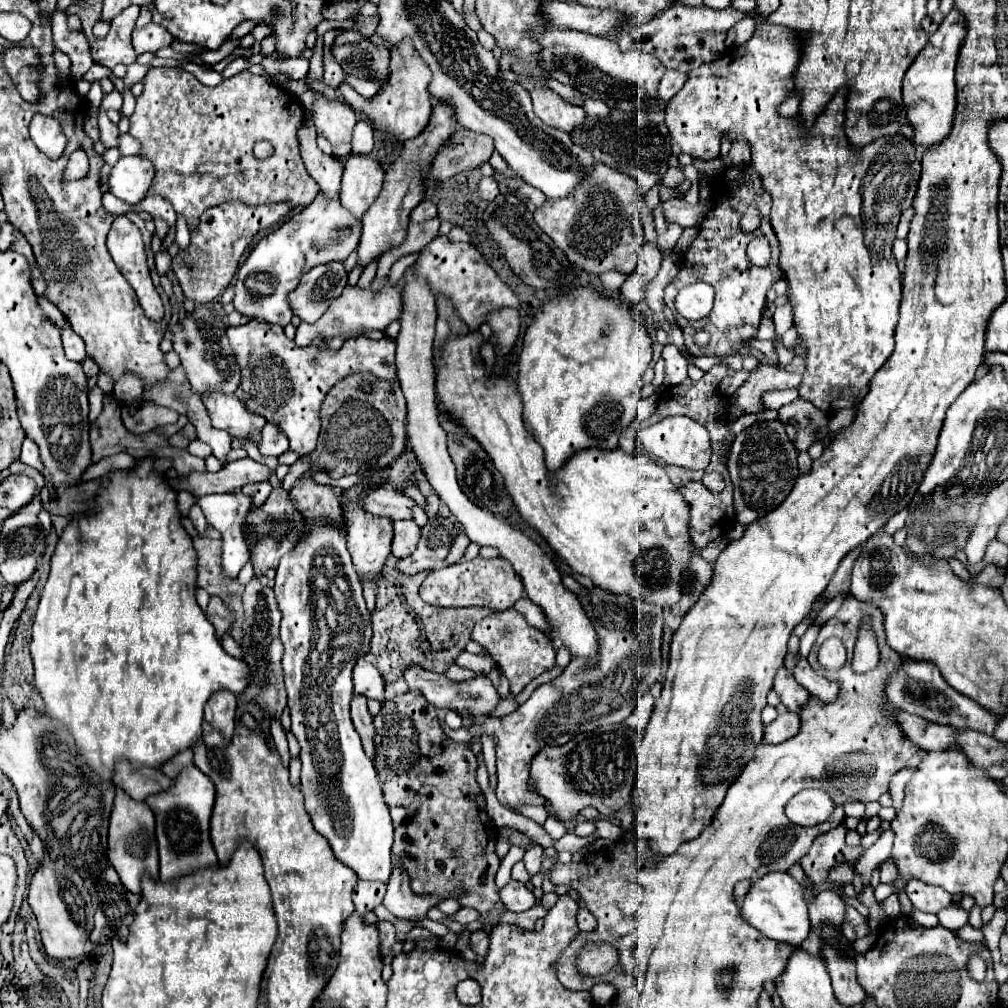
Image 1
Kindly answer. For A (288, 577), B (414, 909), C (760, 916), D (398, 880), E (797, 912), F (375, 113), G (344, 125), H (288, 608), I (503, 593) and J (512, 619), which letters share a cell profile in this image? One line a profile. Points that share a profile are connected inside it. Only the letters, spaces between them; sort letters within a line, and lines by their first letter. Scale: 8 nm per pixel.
A H
B D
C E
F
G
I
J

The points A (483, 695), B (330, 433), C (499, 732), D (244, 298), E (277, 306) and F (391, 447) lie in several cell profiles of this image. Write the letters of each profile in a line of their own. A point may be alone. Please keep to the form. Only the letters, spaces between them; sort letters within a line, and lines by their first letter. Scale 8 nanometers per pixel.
A
B F
C
D E

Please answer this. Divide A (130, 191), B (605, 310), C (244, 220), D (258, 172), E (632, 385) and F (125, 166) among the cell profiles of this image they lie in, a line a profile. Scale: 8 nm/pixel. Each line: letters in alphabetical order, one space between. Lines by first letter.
A F
B E
C
D

